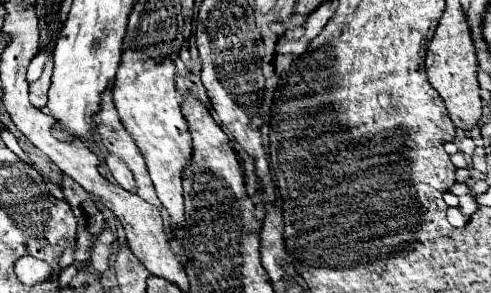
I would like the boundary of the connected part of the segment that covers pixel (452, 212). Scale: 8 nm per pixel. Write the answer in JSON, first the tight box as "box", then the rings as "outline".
{"box":[447,206,469,228],"outline":[[[449,206],[449,208],[447,208],[447,220],[449,220],[451,226],[455,226],[455,228],[463,228],[463,226],[467,224],[469,218],[461,212],[459,206]]]}

